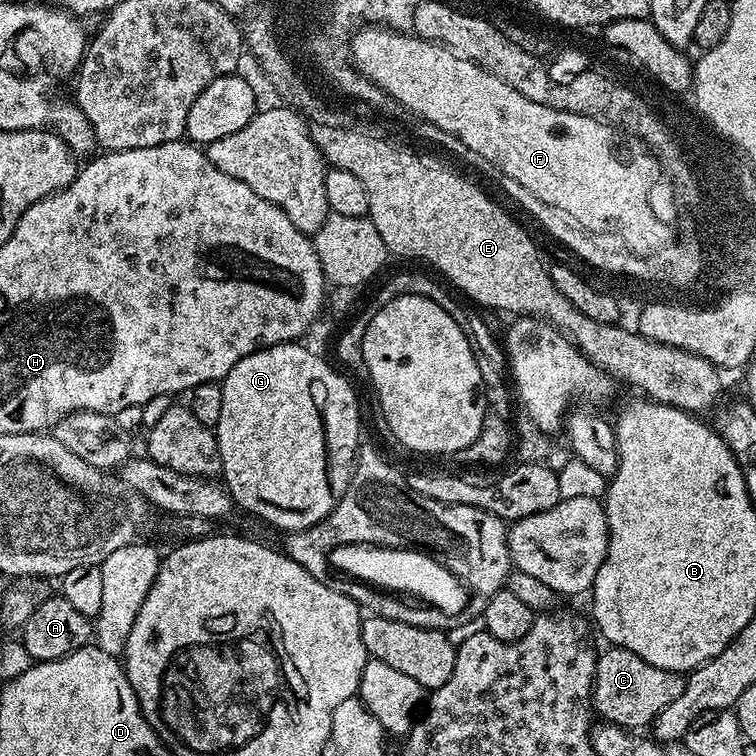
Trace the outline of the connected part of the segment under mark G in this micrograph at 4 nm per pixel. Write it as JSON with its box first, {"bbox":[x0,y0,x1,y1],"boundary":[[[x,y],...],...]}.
{"bbox":[216,342,362,533],"boundary":[[[289,342],[286,344],[275,344],[269,348],[257,348],[246,358],[242,358],[226,374],[220,389],[222,390],[222,415],[218,418],[216,427],[216,441],[220,451],[220,470],[223,483],[228,492],[232,495],[237,509],[245,508],[248,512],[253,512],[260,520],[265,520],[268,524],[273,524],[276,528],[281,528],[281,533],[301,532],[318,522],[322,522],[334,510],[338,499],[337,489],[332,489],[332,480],[347,482],[352,479],[352,471],[356,468],[356,458],[362,447],[360,441],[360,404],[356,401],[356,392],[348,385],[348,380],[344,376],[339,376],[326,361],[320,356],[315,356],[308,348],[303,348],[303,343]]]}

